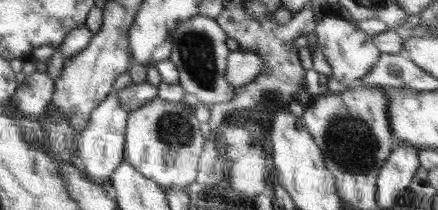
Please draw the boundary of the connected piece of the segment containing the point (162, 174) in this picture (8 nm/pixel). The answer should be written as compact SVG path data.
M154 98L129 112L123 160L160 187L187 188L198 175L205 139L195 116L193 101L170 102Z

